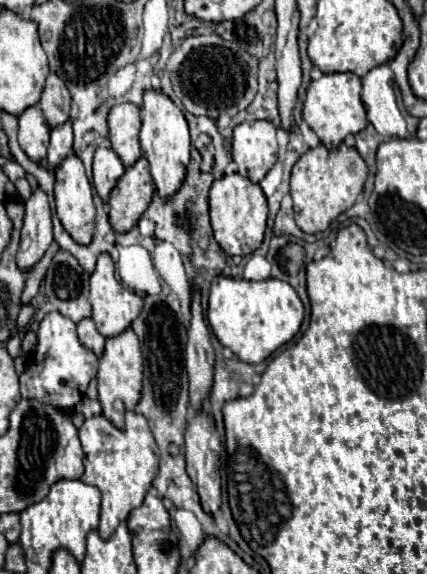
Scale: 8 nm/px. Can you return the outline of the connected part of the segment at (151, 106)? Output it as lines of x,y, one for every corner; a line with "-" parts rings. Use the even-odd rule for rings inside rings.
148,90
144,94
140,144
142,144
142,154
150,162
150,174
152,174
152,180
154,180
156,194
160,198
174,196
184,184
186,168
188,168
188,162
190,162
190,132
188,132
188,122
184,118
184,114
162,92

